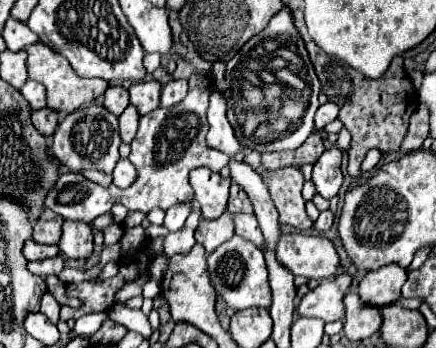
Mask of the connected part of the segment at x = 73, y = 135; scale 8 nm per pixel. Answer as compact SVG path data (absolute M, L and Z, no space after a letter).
M98 99L96 103L84 105L78 111L70 113L54 131L52 151L58 157L60 163L64 163L70 171L84 171L84 169L96 169L102 173L112 173L116 161L118 161L118 147L120 147L120 129L118 129L118 117L112 115L104 103Z

